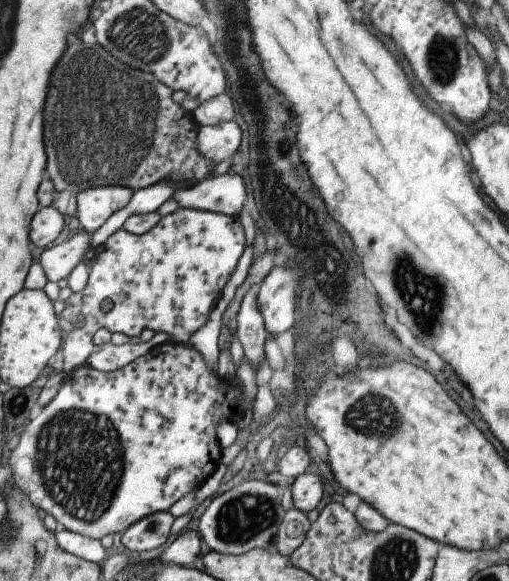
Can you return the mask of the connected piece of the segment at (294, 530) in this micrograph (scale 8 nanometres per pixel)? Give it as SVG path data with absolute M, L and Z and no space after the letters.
M292 507L285 512L272 544L280 554L289 554L304 540L309 529L306 513Z

